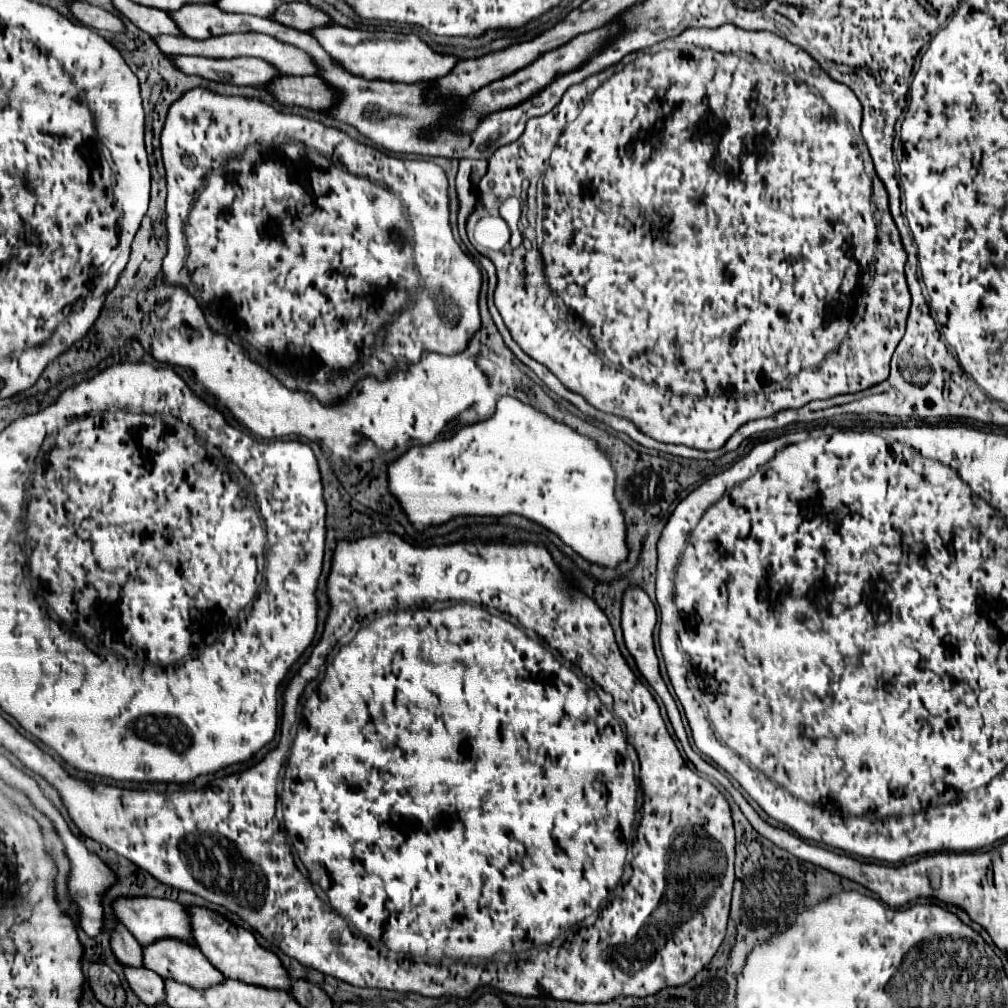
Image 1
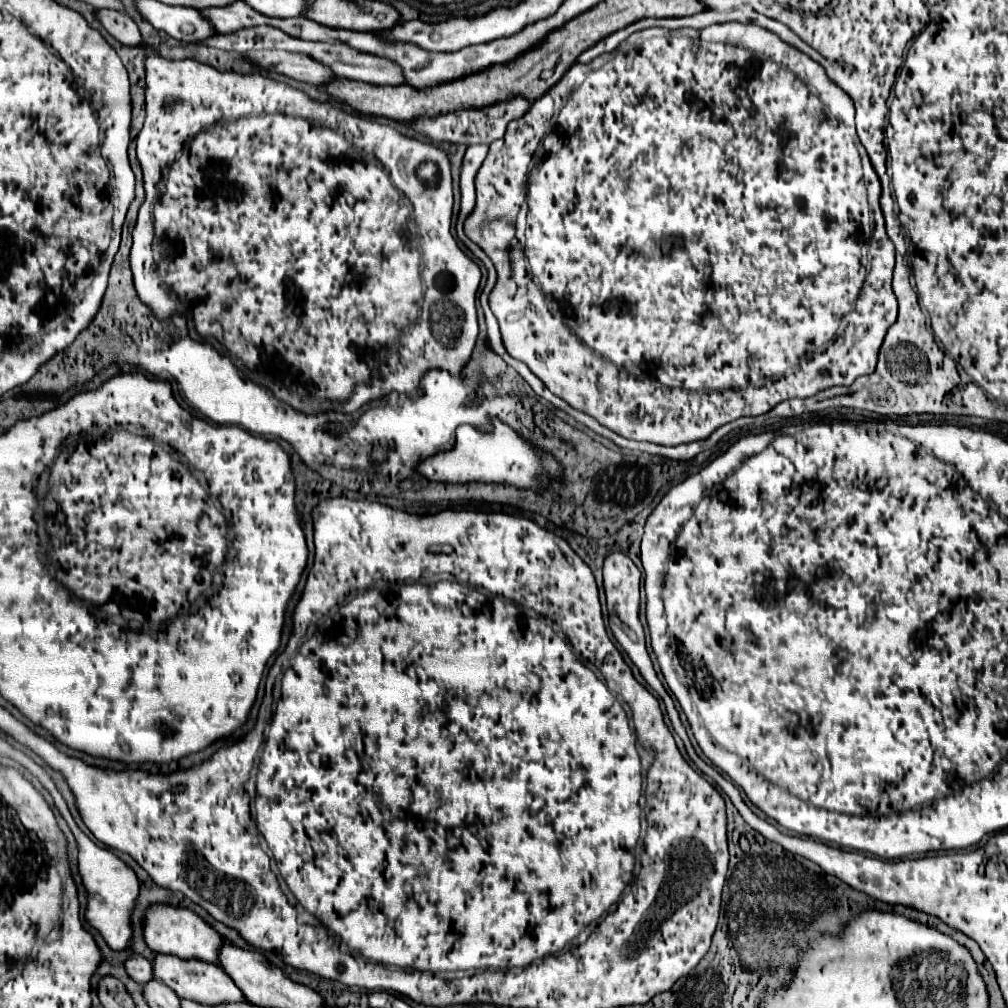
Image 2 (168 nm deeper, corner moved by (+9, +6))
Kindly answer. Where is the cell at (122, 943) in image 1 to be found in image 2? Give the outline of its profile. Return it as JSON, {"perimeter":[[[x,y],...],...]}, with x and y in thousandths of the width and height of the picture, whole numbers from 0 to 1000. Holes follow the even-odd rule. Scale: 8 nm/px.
{"perimeter":[[[130,947],[124,953],[124,961],[126,961],[126,967],[136,975],[146,975],[148,971],[152,971],[150,953],[146,953],[142,947]]]}

